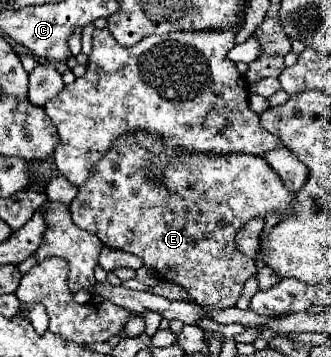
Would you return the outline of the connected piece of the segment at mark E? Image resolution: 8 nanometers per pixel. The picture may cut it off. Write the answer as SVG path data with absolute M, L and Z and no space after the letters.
M147 133L123 135L119 139L119 143L113 145L113 149L109 151L109 155L105 155L105 159L97 165L97 169L99 169L99 173L93 171L93 179L89 179L89 183L85 187L79 187L77 197L69 205L73 223L79 225L81 229L89 231L89 233L95 233L105 247L121 249L121 251L127 251L127 253L133 253L133 255L141 257L147 267L155 269L155 273L157 273L159 279L165 279L165 281L171 281L171 283L181 285L191 295L191 299L195 303L201 303L205 307L233 307L237 303L237 299L241 297L241 293L243 293L245 281L255 273L255 261L253 259L245 259L245 255L237 253L237 247L235 247L235 241L233 241L235 235L237 235L237 231L245 223L249 223L251 219L255 219L255 217L267 219L269 215L279 213L281 219L289 219L293 215L293 203L295 203L295 195L297 195L295 191L291 191L281 181L281 177L261 157L255 157L255 155L219 155L217 157L217 155L193 155L193 153L183 153L181 157L169 157L165 153L165 149L161 147L159 139L155 139L153 135L147 135Z

